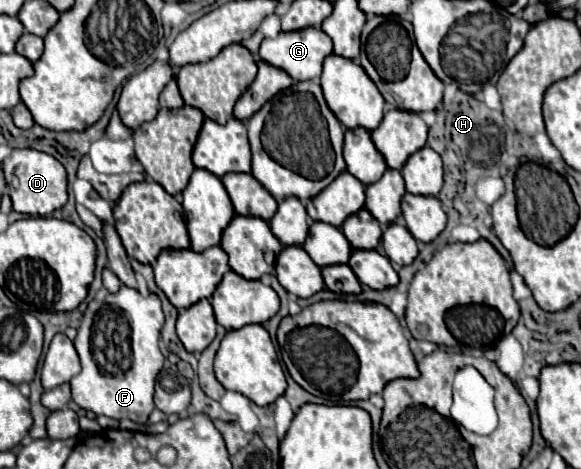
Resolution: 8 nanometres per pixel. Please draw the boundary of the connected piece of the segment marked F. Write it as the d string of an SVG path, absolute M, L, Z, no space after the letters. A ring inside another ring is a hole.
M120 285L116 293L108 293L102 301L94 299L88 303L88 309L84 311L82 323L78 327L78 335L74 339L76 351L82 361L82 371L72 377L72 399L76 405L82 409L94 411L96 415L106 415L112 419L130 419L134 423L146 423L150 413L154 411L154 383L156 377L164 365L164 355L160 353L158 341L160 341L160 329L164 325L164 313L160 307L158 295L142 295L138 289ZM100 319L112 319L118 323L126 323L130 327L130 369L120 371L118 375L108 375L106 371L100 369L98 361L94 359L92 351L92 335L96 329L96 321ZM124 319L124 321L122 321Z

